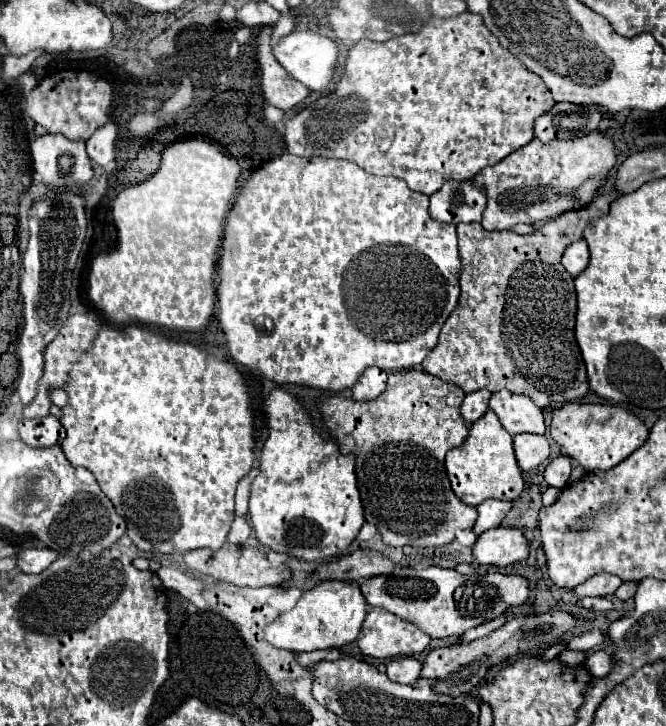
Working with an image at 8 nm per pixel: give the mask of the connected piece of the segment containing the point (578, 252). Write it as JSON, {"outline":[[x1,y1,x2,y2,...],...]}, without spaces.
{"outline":[[580,239,580,241,574,241,572,245,568,245,568,249,566,249,564,255,562,255,562,265,564,265,564,269,566,269,572,277,576,277,578,273,582,273,582,271,586,269,588,257,590,257,588,245,586,245,584,239]]}

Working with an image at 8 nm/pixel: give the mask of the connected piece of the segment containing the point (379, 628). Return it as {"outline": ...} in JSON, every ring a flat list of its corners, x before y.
{"outline":[[370,609,360,637,358,647,368,657,396,657,396,655,418,655,426,649,430,637,416,625,398,619,384,609]]}

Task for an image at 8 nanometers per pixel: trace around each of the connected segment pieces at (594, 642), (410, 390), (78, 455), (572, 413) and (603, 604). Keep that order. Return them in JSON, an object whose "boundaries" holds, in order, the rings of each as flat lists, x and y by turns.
{"boundaries":[[[594,628,582,634,580,637,576,636,572,638,569,641,567,650,586,651,586,650,600,646,604,638,605,638,605,634,601,630]],[[412,369,390,373,388,387,376,401,352,401,334,395,320,403,324,423,330,429,330,435,338,439,340,451,356,455,356,475,364,515,366,521,378,527,384,543,392,547,436,547,450,543,456,529,474,527,478,515,476,509,468,507,454,495,444,469,446,453,458,447,468,435,468,425,460,415,464,395,466,393,460,389,456,393,456,385,444,383,424,371]],[[102,323,92,349,74,365,66,385,70,403,60,419,66,429,62,449,74,467,92,471,124,517,128,537,142,551,184,555,200,547,220,549,234,521,236,485,252,469,254,423,246,383,232,363,218,361,202,348,202,338,205,330,189,331,189,344,174,343,146,327,116,329]],[[564,403,552,411,550,435,566,451,566,455,576,459,586,471,606,471,642,447,642,443,648,439,648,427,634,413,620,405]],[[584,597,582,605,592,611,608,611,612,609,612,601,608,597]]]}

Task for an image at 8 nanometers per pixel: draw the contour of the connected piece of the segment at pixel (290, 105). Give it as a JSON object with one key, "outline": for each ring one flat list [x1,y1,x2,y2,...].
{"outline":[[266,26,258,37,256,55,258,65,260,65,260,77,262,77,262,93,270,105,290,111,298,107,310,95,310,89,300,85,288,73,284,73,284,67,276,61,271,52,272,32,273,27]]}

